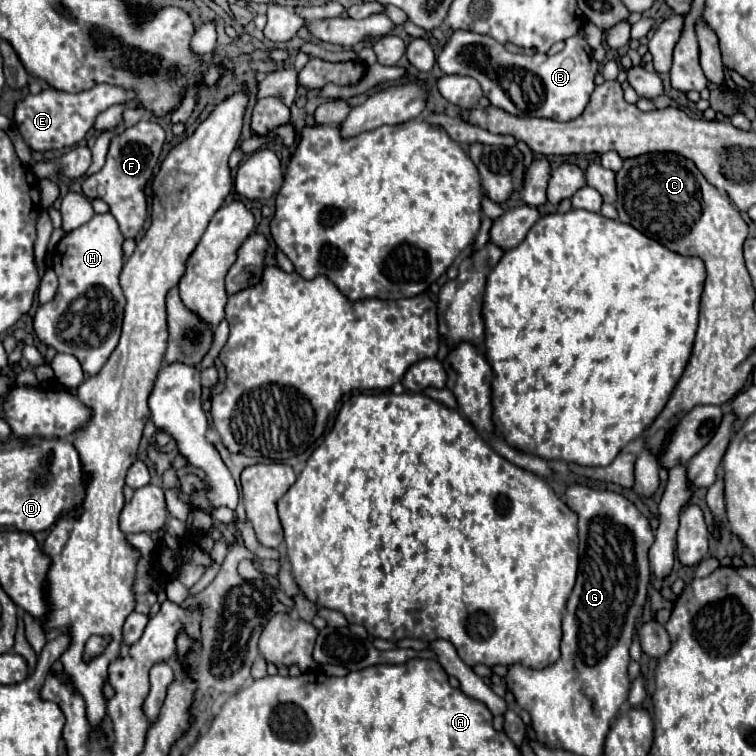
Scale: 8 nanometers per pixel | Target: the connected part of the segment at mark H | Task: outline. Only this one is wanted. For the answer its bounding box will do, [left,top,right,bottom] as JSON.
[34,213,124,375]

